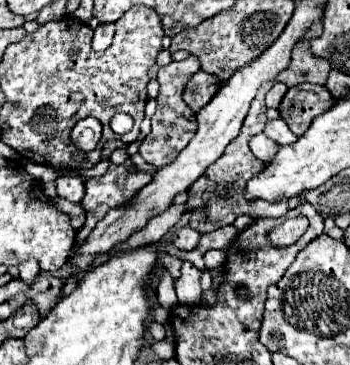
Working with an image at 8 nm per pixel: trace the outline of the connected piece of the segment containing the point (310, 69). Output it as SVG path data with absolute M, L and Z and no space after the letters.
M317 23L309 29L309 33L297 41L297 45L293 47L293 53L291 53L291 65L281 71L277 75L277 79L297 79L297 85L299 83L319 83L319 85L325 85L327 77L329 77L329 71L331 71L331 65L325 61L325 59L319 59L319 57L313 57L311 51L309 51L309 39L313 37L319 37L323 33L323 25Z

